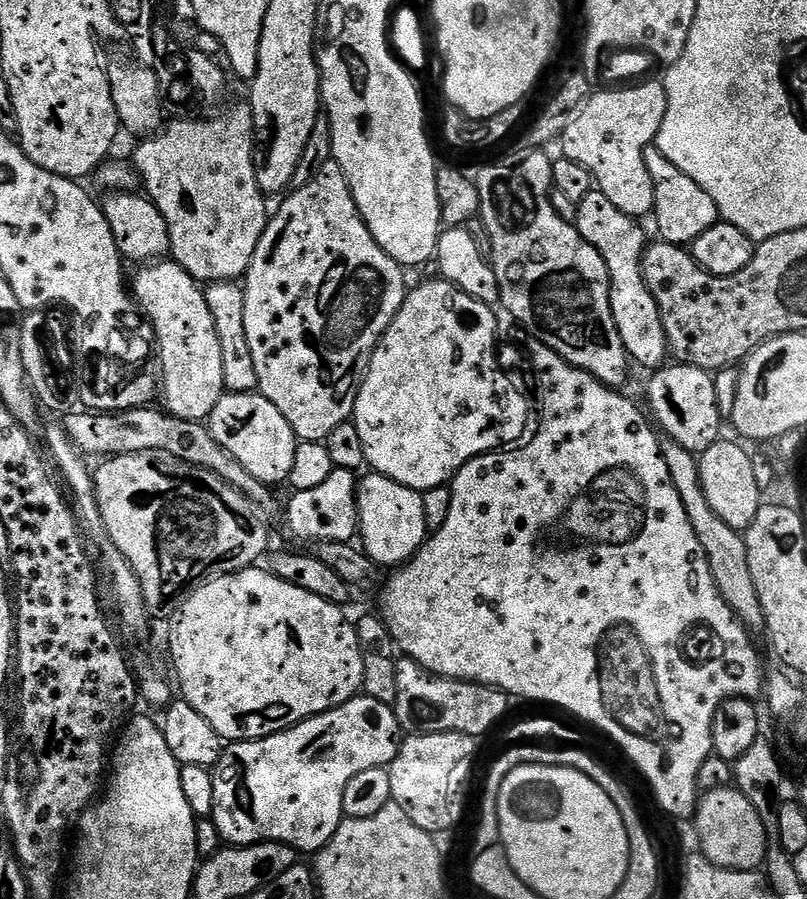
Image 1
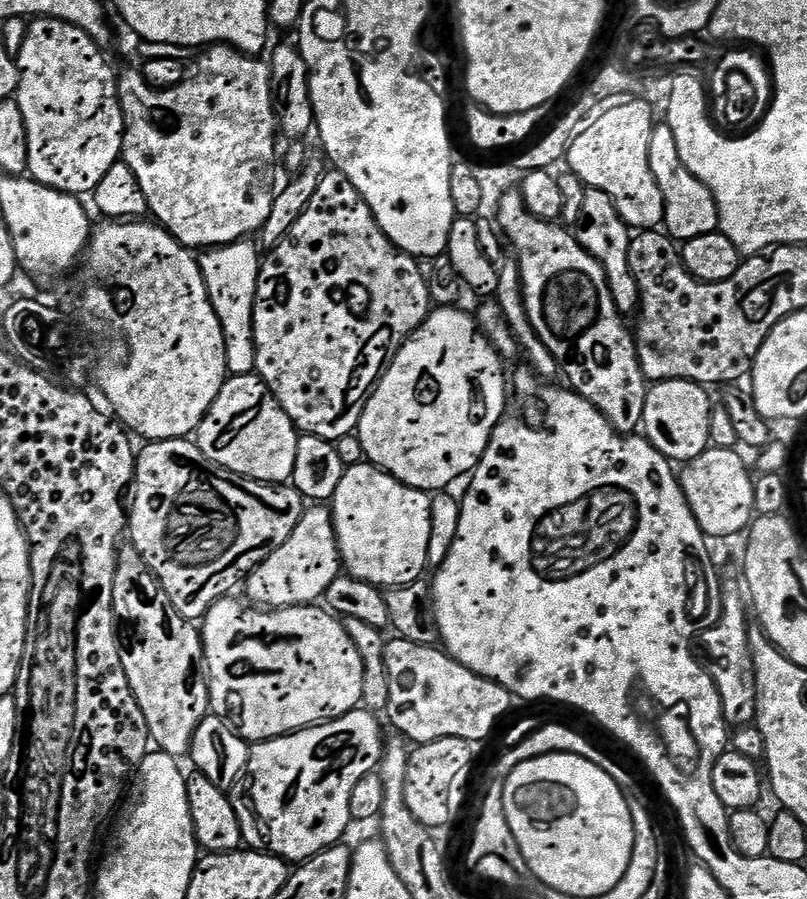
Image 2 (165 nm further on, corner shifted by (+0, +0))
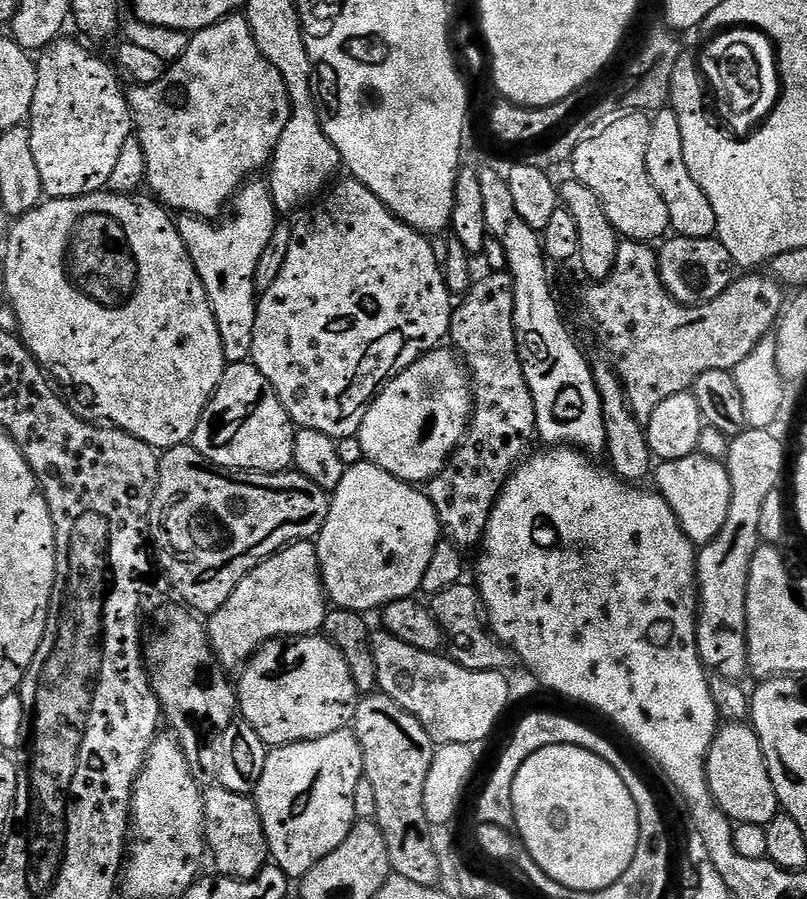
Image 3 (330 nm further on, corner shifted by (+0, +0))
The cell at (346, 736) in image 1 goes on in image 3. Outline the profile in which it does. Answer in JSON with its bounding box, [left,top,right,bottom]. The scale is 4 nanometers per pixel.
[254,728,365,878]

